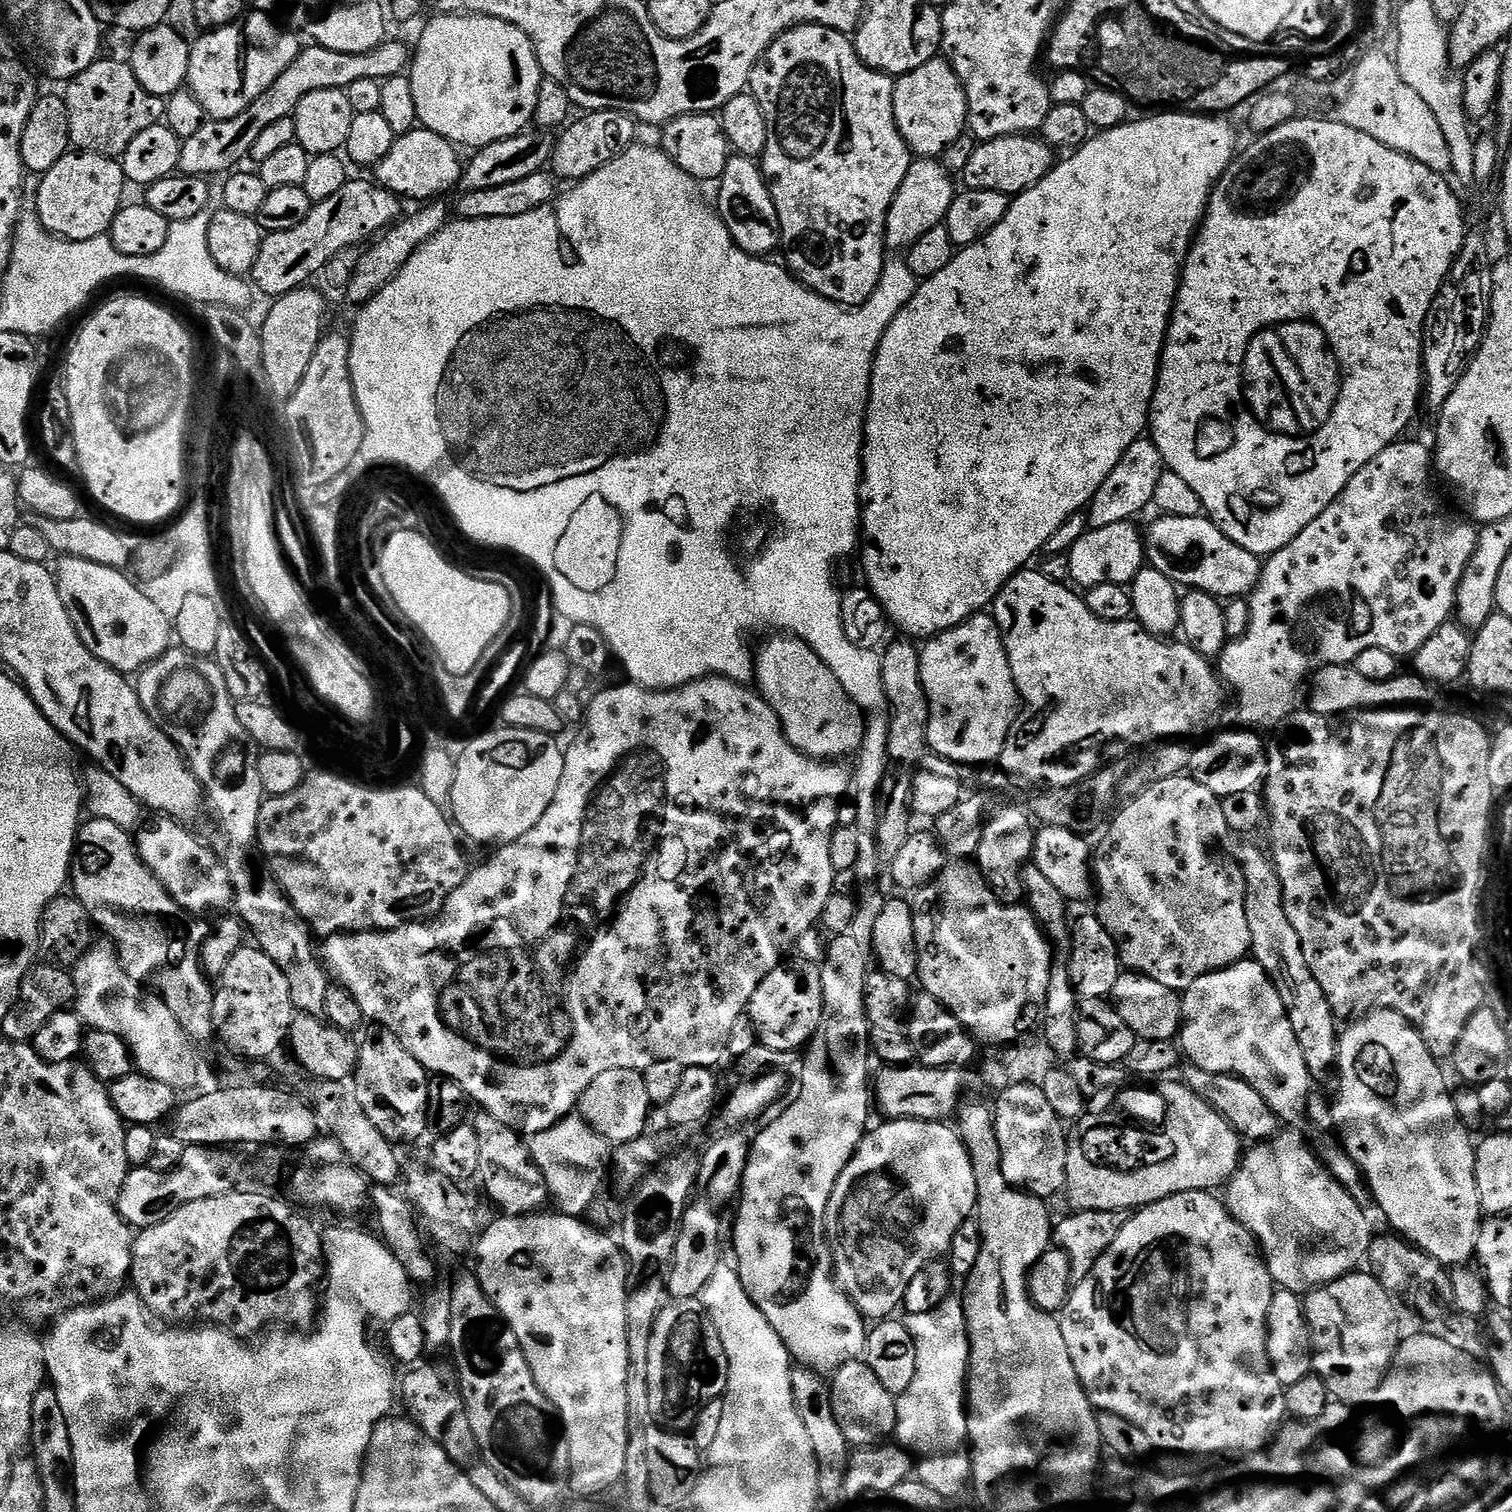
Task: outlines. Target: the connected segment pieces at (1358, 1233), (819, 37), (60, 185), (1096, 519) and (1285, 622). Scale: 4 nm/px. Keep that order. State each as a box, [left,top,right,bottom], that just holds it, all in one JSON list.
[[1226,1130,1374,1294],[748,24,914,308],[34,150,126,240],[1086,438,1166,528],[1218,438,1478,730]]

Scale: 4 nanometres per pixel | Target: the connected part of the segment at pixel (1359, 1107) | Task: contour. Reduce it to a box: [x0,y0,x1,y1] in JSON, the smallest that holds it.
[1332,1008,1482,1266]

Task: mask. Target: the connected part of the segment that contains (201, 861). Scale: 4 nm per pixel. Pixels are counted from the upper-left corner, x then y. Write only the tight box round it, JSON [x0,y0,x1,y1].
[135,814,233,913]

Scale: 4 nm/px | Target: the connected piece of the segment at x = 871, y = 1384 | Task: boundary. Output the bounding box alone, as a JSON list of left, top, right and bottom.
[831,1359,896,1446]

